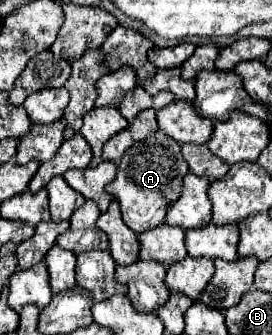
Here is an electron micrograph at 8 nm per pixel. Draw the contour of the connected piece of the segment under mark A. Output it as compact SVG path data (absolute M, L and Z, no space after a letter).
M155 130L145 140L135 142L123 154L123 158L117 166L117 176L107 186L107 190L111 196L115 196L119 200L123 222L133 232L141 234L163 222L169 206L175 204L181 194L183 176L187 172L189 172L189 166L181 156L181 146L173 138Z

